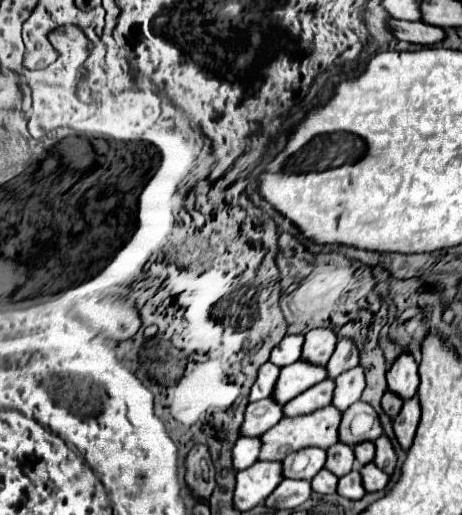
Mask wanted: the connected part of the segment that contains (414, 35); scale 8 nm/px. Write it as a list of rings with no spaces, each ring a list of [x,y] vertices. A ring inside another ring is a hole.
[[[399,21],[399,41],[417,43],[417,45],[433,45],[445,37],[445,31],[427,23]]]

